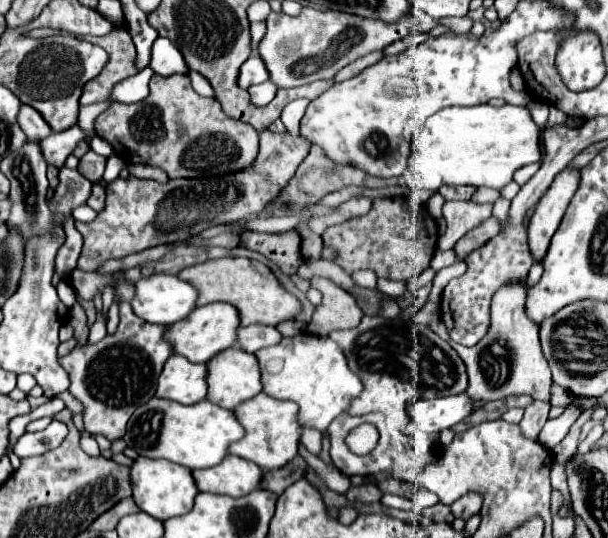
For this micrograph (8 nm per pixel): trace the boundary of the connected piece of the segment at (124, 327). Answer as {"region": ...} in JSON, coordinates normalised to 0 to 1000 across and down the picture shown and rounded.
{"region":[[[196,559],[196,604],[192,615],[186,623],[176,623],[173,630],[166,630],[163,638],[140,638],[123,645],[113,660],[100,664],[97,675],[100,682],[113,693],[117,701],[117,734],[123,742],[133,745],[137,753],[137,790],[146,805],[163,805],[173,809],[183,823],[189,816],[199,816],[206,809],[206,790],[212,783],[212,775],[219,771],[219,764],[242,749],[252,734],[255,734],[255,719],[258,719],[258,701],[268,686],[268,675],[278,667],[281,660],[281,641],[271,638],[268,630],[268,604],[252,604],[252,600],[238,600],[235,593],[229,593],[212,563]]]}

